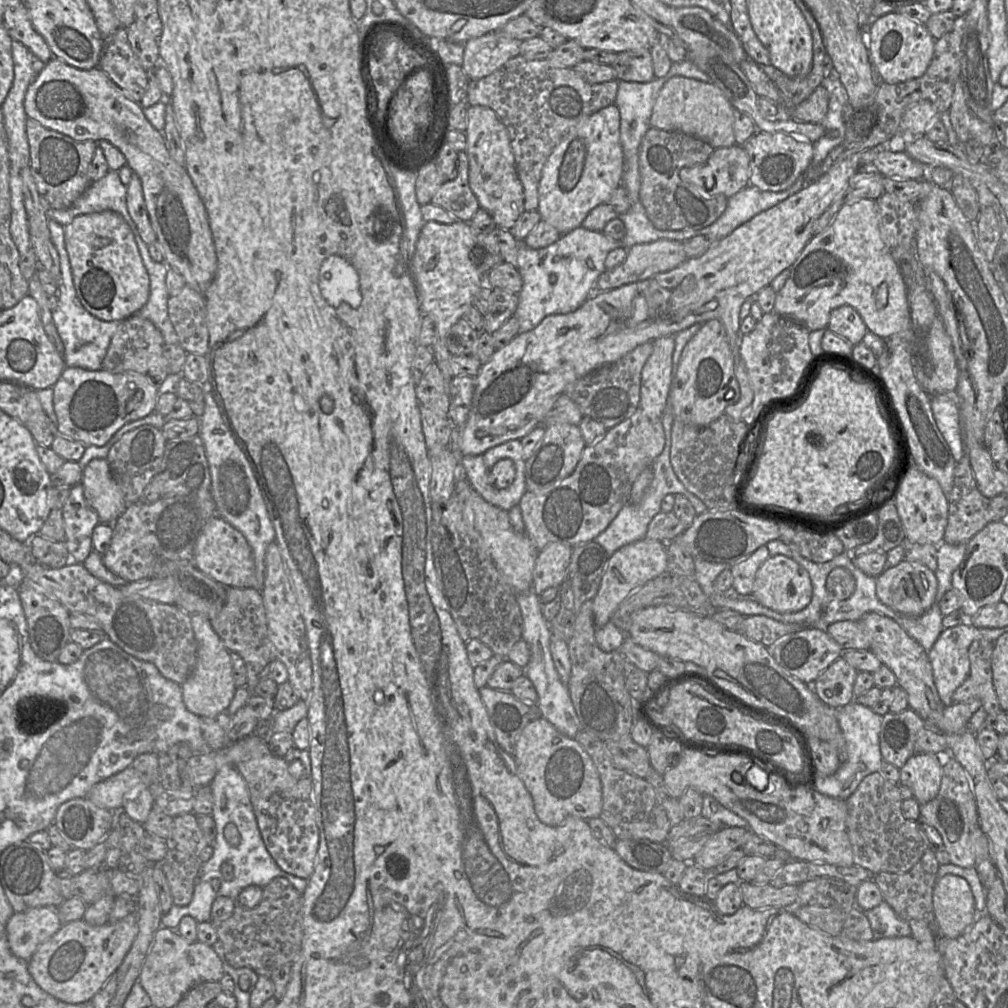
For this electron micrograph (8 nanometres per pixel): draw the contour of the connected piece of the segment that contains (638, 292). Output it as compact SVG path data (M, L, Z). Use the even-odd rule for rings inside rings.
M921 101L911 107L909 107L902 115L898 129L896 131L896 135L894 135L888 142L887 145L881 146L881 147L874 147L871 149L867 149L862 152L855 153L851 155L850 157L838 162L835 164L833 167L831 167L828 172L826 172L823 176L821 176L817 181L810 185L806 185L795 193L794 195L790 196L786 200L780 202L779 204L775 205L774 207L763 211L756 216L754 216L752 219L749 221L745 222L744 224L740 225L737 227L733 232L731 232L729 235L726 237L722 238L719 242L717 242L713 247L708 249L703 255L698 256L698 257L693 257L693 258L688 258L686 259L682 264L677 266L676 268L666 271L666 272L661 272L658 273L648 279L635 282L635 283L630 283L623 285L621 287L605 291L605 292L592 292L589 299L587 299L577 310L568 313L568 314L560 314L560 315L550 315L544 318L541 323L535 327L534 329L520 333L518 334L508 345L505 347L498 349L494 352L492 357L489 359L489 361L485 364L482 365L481 369L479 370L478 375L475 377L476 382L475 382L475 390L474 390L474 395L472 399L472 404L470 408L469 415L467 417L467 420L465 421L464 425L460 429L456 429L455 431L452 432L452 441L455 445L455 447L458 449L461 455L473 455L473 456L479 456L483 455L487 450L490 448L493 448L495 446L498 446L500 444L503 444L507 441L510 440L516 440L516 439L521 439L527 434L529 434L534 428L541 426L541 423L543 422L545 416L547 413L550 411L552 408L554 402L557 400L557 398L565 393L567 387L571 384L573 384L575 381L578 379L596 371L597 369L612 364L625 356L627 353L631 352L634 350L637 346L644 344L646 342L654 341L660 337L664 336L669 336L669 335L676 335L678 332L694 325L695 323L704 323L708 320L716 319L722 323L722 325L725 327L726 333L727 333L727 339L730 345L730 348L733 353L734 357L734 372L735 372L735 377L738 382L738 385L740 387L740 396L739 399L732 405L729 405L726 407L724 411L724 415L731 417L734 420L741 420L744 419L749 414L749 406L753 402L753 390L751 389L749 382L748 382L748 377L745 369L745 365L743 361L740 358L740 343L742 334L740 332L740 308L743 302L750 296L756 294L759 292L762 288L769 286L770 283L773 281L773 279L780 274L783 270L789 269L789 267L795 262L801 251L804 249L806 244L814 237L814 223L816 220L823 214L823 212L836 200L842 199L847 188L848 188L848 183L850 178L857 173L861 168L867 167L867 166L872 166L872 162L875 159L876 155L880 150L883 149L890 149L892 145L894 144L905 144L906 142L913 140L914 138L919 138L923 137L932 127L933 125L942 117L942 113L938 111L938 109L929 101Z

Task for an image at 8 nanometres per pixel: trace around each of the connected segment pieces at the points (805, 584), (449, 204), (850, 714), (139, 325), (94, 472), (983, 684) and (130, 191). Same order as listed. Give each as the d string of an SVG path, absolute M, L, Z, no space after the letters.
M775 555L775 556L770 556L757 570L752 592L749 595L747 596L737 595L732 590L732 588L730 591L718 592L718 593L723 593L724 595L727 595L731 598L737 598L738 600L756 601L757 603L778 613L792 613L792 612L801 611L810 604L812 599L812 594L813 594L813 586L812 586L810 575L805 568L803 568L792 558L783 555Z
M465 151L458 152L457 165L457 176L443 182L430 203L443 208L458 220L469 223L480 205L469 186L468 157Z
M853 701L837 709L837 720L845 740L842 763L833 775L817 776L813 788L825 796L847 801L861 781L878 772L884 762L879 742L883 715L875 713L871 707Z
M132 315L120 321L102 361L102 369L110 372L143 374L159 387L160 392L165 391L164 380L170 374L167 361L163 356L165 342L161 332L150 320L138 315Z
M106 458L92 459L84 466L80 484L87 503L96 511L99 517L99 523L113 524L125 510L127 503L111 475Z
M985 638L974 640L969 646L970 671L965 681L954 691L953 702L980 699L988 713L1001 711L992 678L994 642Z
M136 175L127 185L126 203L132 223L131 226L135 230L137 237L149 246L156 240L156 235L150 223L141 180Z

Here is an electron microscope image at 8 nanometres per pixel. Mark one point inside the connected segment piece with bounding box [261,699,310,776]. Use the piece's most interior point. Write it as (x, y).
(280, 741)

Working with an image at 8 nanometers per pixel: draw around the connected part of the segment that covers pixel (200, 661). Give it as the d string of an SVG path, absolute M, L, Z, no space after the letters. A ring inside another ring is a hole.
M202 614L191 615L191 624L197 642L197 659L182 684L182 698L191 713L200 718L213 717L226 711L237 689L233 680L231 653L214 631L208 617Z

